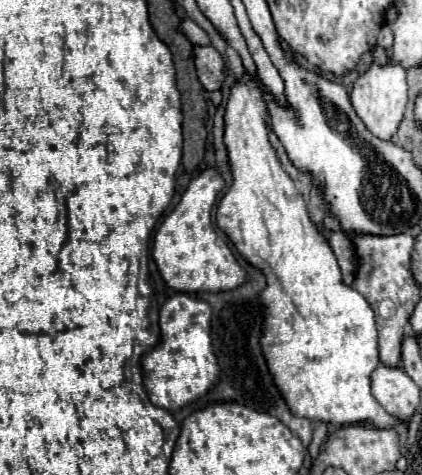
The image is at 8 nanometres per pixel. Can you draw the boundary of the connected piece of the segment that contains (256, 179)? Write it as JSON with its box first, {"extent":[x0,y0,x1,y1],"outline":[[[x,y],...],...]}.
{"extent":[216,75,398,429],"outline":[[[244,75],[244,79],[232,87],[224,121],[224,143],[228,147],[234,183],[218,205],[216,223],[232,239],[238,253],[266,275],[268,285],[260,295],[262,305],[266,307],[264,335],[260,343],[274,383],[282,391],[290,411],[298,417],[332,425],[364,423],[380,429],[398,425],[398,421],[380,407],[370,391],[370,375],[380,365],[374,311],[358,291],[342,285],[340,267],[332,247],[314,229],[304,199],[298,197],[294,181],[282,169],[276,151],[268,143],[268,111],[260,89],[250,75]]]}

